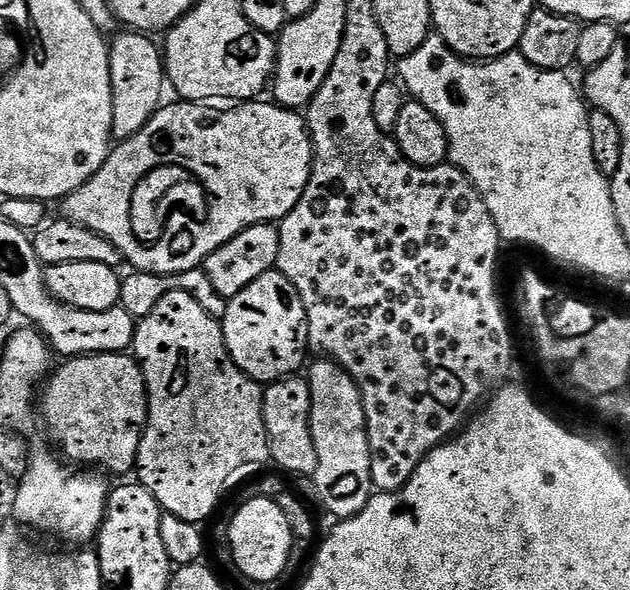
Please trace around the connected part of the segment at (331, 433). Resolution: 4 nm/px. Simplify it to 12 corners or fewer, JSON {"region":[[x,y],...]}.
{"region":[[338,363],[311,367],[313,476],[336,520],[375,491],[363,394]]}

